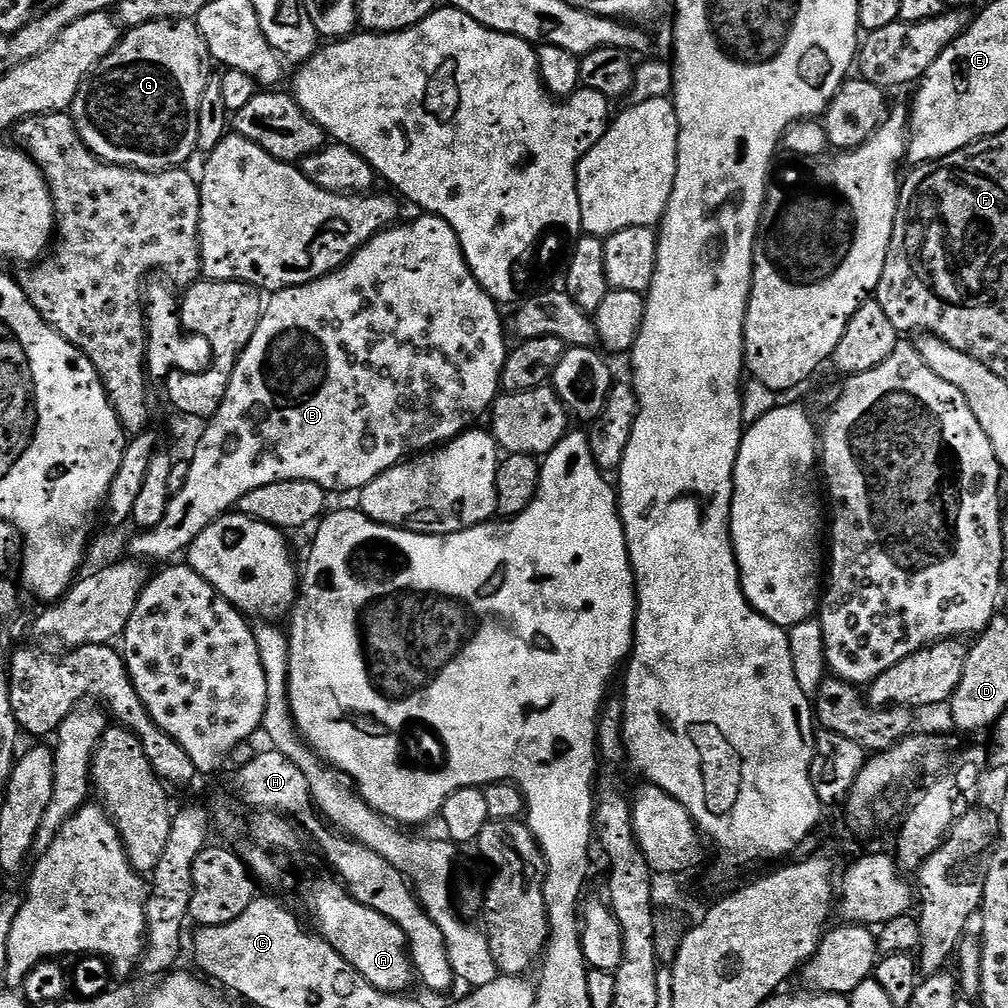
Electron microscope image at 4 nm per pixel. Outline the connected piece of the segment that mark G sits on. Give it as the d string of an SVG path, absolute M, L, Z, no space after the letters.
M159 20L158 22L143 24L137 28L129 28L121 35L120 43L116 45L116 49L100 63L94 75L85 80L84 85L78 90L70 109L72 121L76 124L76 129L84 145L106 164L117 164L120 168L137 168L140 172L166 172L169 168L187 165L187 160L191 156L197 155L198 106L202 106L202 94L206 94L208 89L210 83L208 71L211 68L214 68L214 61L208 52L202 34L192 20Z

